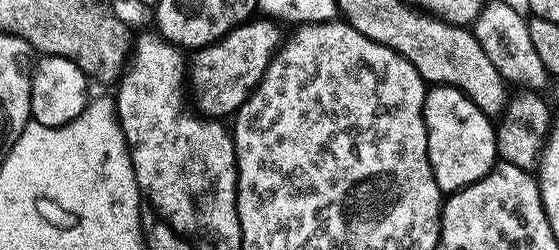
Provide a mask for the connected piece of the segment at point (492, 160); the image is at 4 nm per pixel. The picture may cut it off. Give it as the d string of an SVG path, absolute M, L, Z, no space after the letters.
M432 85L424 95L424 122L430 167L441 193L456 193L478 183L498 164L493 122L462 91L449 85Z

